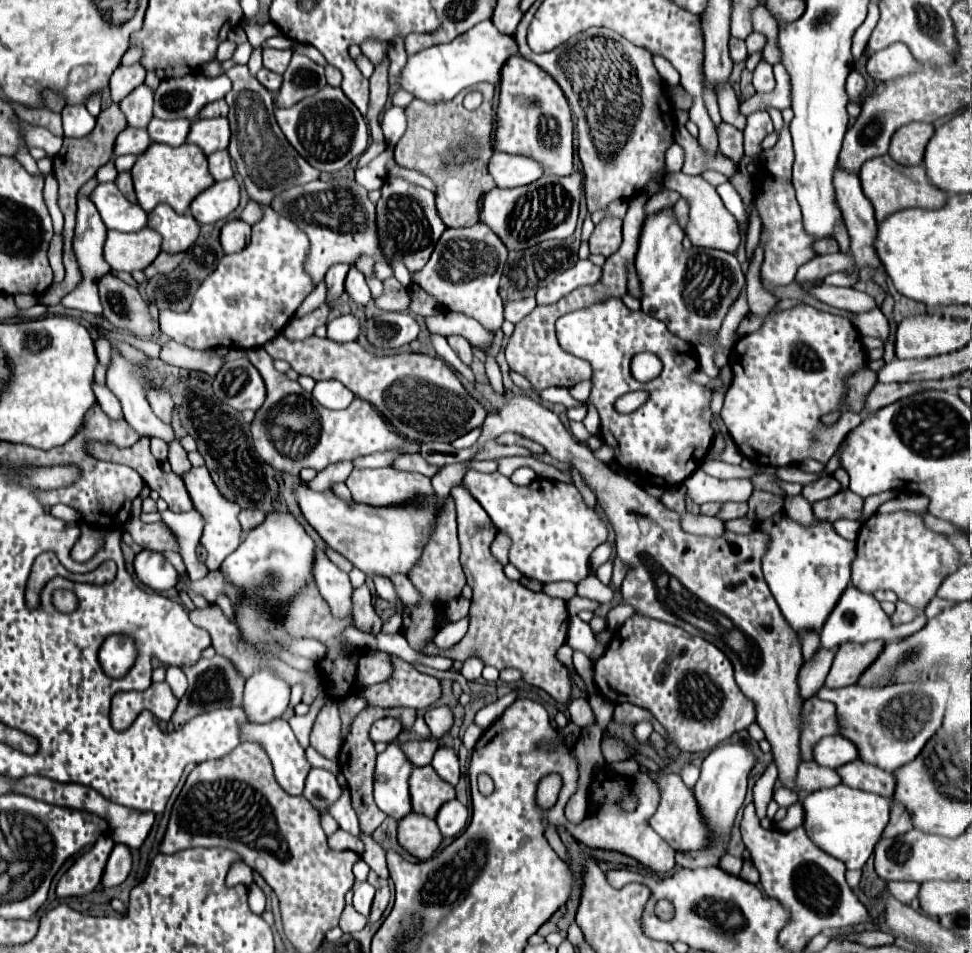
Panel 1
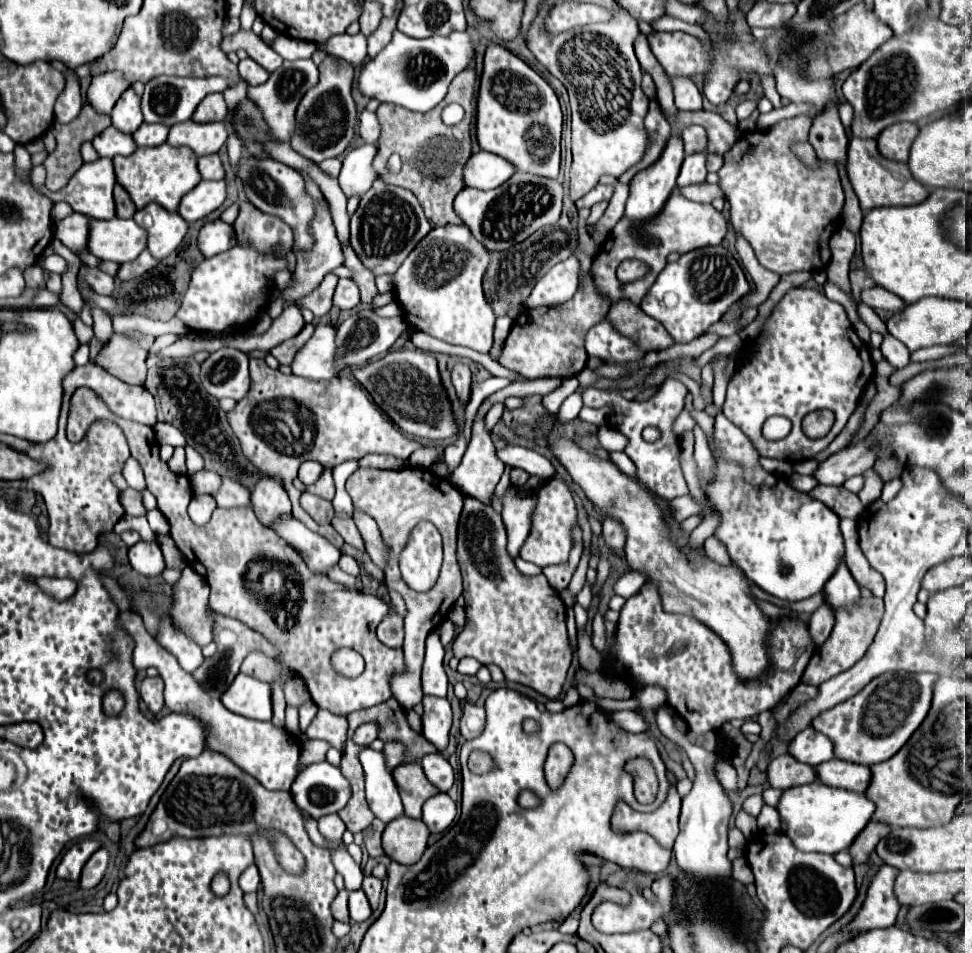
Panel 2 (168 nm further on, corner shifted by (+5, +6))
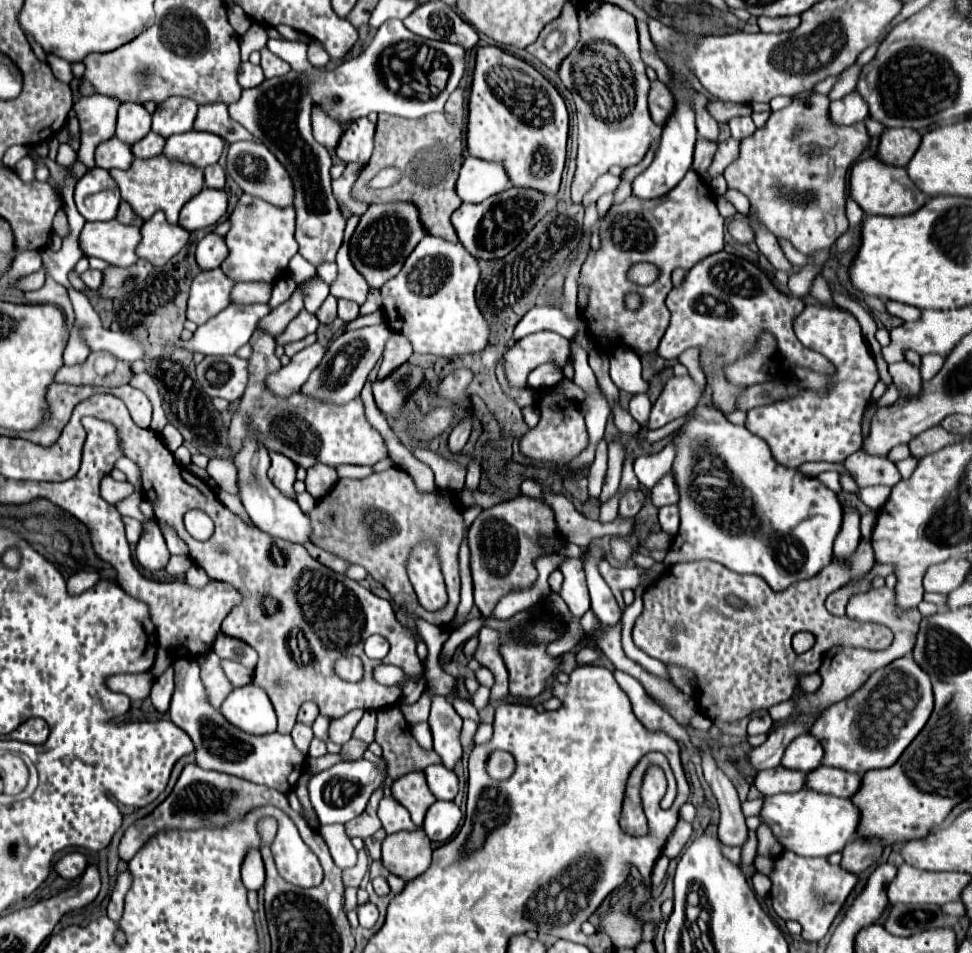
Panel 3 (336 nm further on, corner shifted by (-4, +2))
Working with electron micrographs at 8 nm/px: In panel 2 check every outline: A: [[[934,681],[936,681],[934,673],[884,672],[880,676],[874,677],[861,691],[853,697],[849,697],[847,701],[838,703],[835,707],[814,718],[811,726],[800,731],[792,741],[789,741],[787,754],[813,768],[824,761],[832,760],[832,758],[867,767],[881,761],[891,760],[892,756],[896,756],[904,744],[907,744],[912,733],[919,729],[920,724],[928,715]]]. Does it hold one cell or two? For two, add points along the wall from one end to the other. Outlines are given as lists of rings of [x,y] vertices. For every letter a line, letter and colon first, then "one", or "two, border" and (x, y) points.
A: two, border (811, 727), (821, 732), (832, 743), (834, 757)

